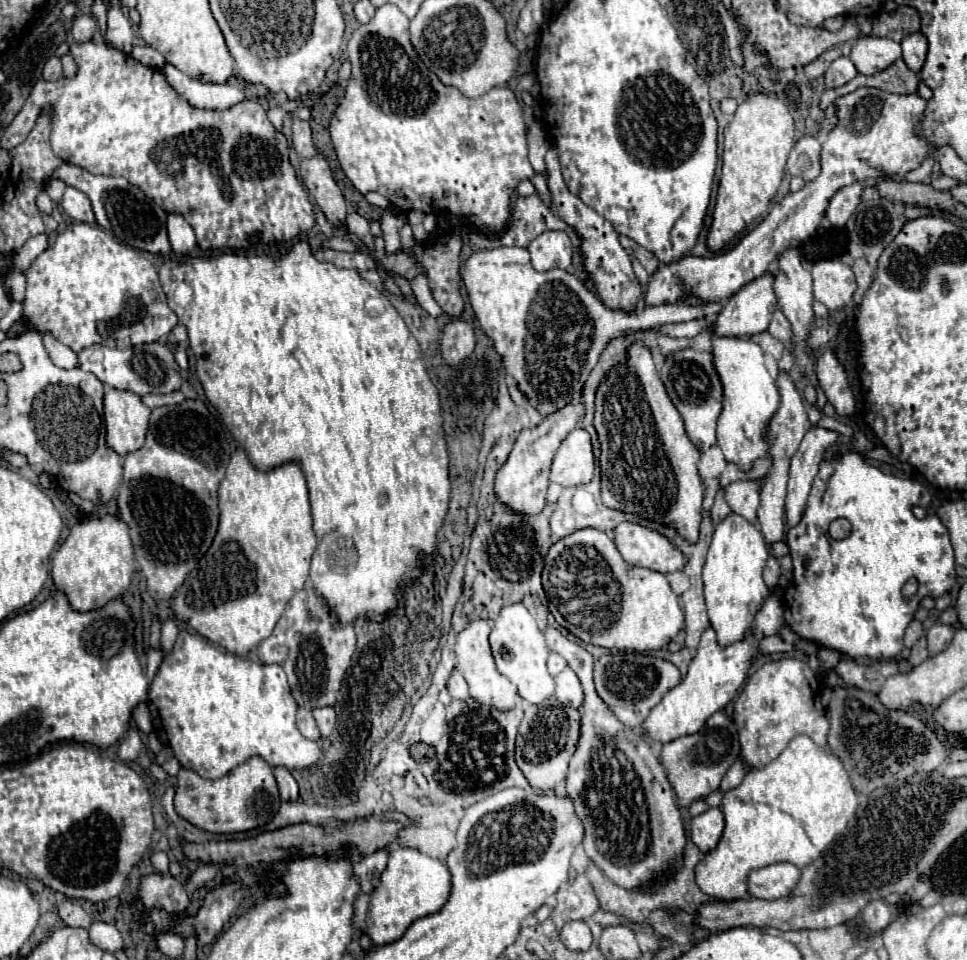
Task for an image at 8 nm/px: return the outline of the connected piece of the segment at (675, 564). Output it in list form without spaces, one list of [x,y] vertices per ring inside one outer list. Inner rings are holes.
[[[620,522],[614,534],[616,548],[628,564],[670,574],[682,570],[688,562],[688,558],[664,534],[648,526]]]

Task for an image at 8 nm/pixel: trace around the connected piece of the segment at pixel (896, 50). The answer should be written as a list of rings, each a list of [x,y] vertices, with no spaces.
[[[862,36],[856,40],[850,52],[850,60],[856,70],[864,76],[874,76],[886,70],[900,58],[900,44],[890,38],[872,38]]]

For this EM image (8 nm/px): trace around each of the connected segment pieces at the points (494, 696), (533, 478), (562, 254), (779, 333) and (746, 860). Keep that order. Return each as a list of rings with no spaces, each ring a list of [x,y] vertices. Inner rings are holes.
[[[472,620],[468,624],[468,628],[458,634],[458,642],[456,642],[458,670],[466,678],[468,686],[470,686],[470,696],[478,704],[492,706],[500,712],[508,712],[508,710],[514,710],[518,706],[518,690],[506,676],[502,676],[496,670],[496,664],[494,664],[494,658],[490,652],[490,644],[488,644],[488,634],[490,634],[490,622],[488,620]]]
[[[582,394],[566,404],[564,408],[552,412],[550,416],[546,416],[538,426],[530,428],[530,430],[522,430],[522,434],[518,436],[514,450],[510,452],[506,464],[498,470],[496,476],[496,492],[498,498],[504,504],[510,504],[510,508],[514,508],[514,512],[540,512],[546,504],[544,496],[548,490],[548,474],[550,474],[550,464],[552,458],[558,450],[558,446],[562,444],[562,440],[582,424],[584,418],[584,404],[582,404]]]
[[[542,232],[536,240],[530,242],[528,252],[532,256],[532,266],[538,272],[550,268],[566,270],[572,264],[572,242],[566,232]]]
[[[778,308],[778,310],[774,312],[774,316],[772,316],[772,322],[770,322],[768,332],[770,332],[774,338],[784,340],[784,342],[792,338],[792,326],[790,326],[788,318],[782,314],[782,310],[780,310],[780,308]]]
[[[796,736],[788,748],[760,770],[752,770],[744,776],[742,784],[724,794],[722,814],[726,820],[724,834],[718,846],[712,852],[706,852],[704,858],[696,864],[696,884],[698,888],[716,900],[732,902],[748,896],[748,874],[752,870],[776,864],[792,862],[796,866],[808,866],[814,862],[820,852],[844,832],[850,816],[858,808],[858,794],[854,792],[842,762],[828,750],[818,748],[808,736]]]

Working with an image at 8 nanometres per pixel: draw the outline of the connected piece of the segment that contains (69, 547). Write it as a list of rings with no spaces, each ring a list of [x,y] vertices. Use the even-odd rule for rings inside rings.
[[[106,516],[102,520],[84,520],[70,530],[70,536],[52,558],[52,580],[56,590],[66,594],[72,610],[90,612],[120,598],[130,586],[134,568],[134,548],[126,524],[116,516]]]

